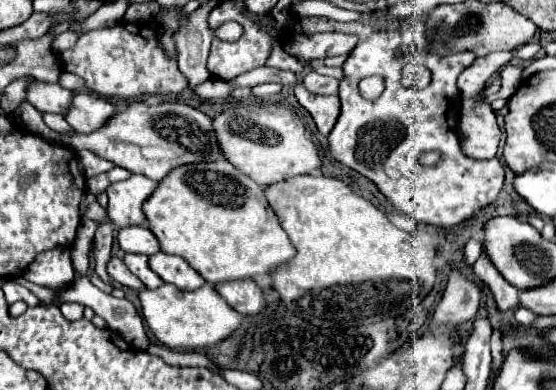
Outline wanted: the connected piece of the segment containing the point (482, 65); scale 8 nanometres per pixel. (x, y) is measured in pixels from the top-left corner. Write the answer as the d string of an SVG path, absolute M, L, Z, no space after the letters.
M525 44L525 46L521 46L519 50L513 50L513 52L493 52L493 54L489 54L489 56L477 58L477 60L459 76L457 87L463 100L461 118L459 118L459 130L465 134L465 138L463 138L463 142L461 142L461 148L463 148L463 152L465 152L469 158L479 158L479 160L493 158L495 152L497 152L499 138L501 138L495 112L493 112L493 108L491 108L491 106L485 102L485 98L483 98L483 88L487 86L487 80L489 80L501 66L509 64L513 58L531 60L531 58L537 54L537 50L539 50L537 44Z

